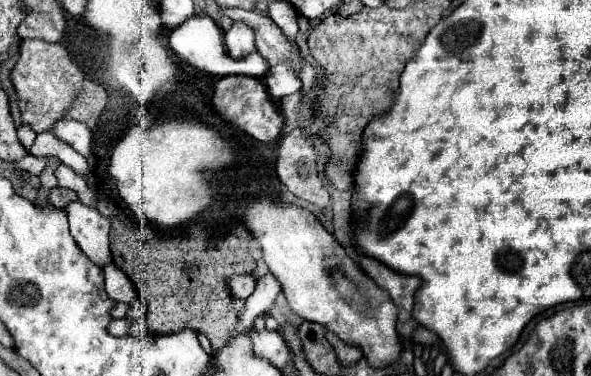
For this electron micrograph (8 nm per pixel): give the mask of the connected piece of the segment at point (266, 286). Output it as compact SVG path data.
M266 274L264 278L260 278L256 282L254 294L246 300L246 310L240 314L236 328L232 330L232 334L228 338L228 344L236 336L240 336L244 330L248 330L258 316L262 316L264 312L268 312L274 306L274 300L276 300L278 294L280 294L280 284L278 284L278 280L272 274Z

